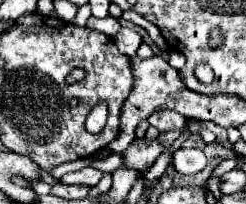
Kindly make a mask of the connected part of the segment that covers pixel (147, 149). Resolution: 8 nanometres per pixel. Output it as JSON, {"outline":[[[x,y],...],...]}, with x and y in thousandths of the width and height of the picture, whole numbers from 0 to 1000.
{"outline":[[[549,681],[508,740],[508,819],[573,838],[589,819],[606,819],[614,799],[630,799],[630,779],[663,750],[663,721],[646,711],[646,691],[622,701],[589,701],[581,681]]]}

